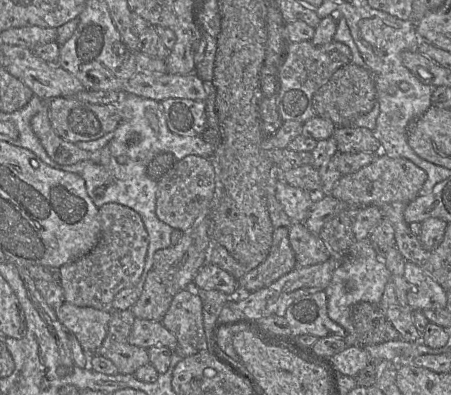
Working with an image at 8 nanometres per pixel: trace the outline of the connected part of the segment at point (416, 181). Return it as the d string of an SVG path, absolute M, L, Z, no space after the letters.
M381 152L357 172L342 175L330 195L345 202L350 209L392 202L409 203L419 196L426 179L426 172L409 159L389 157Z

